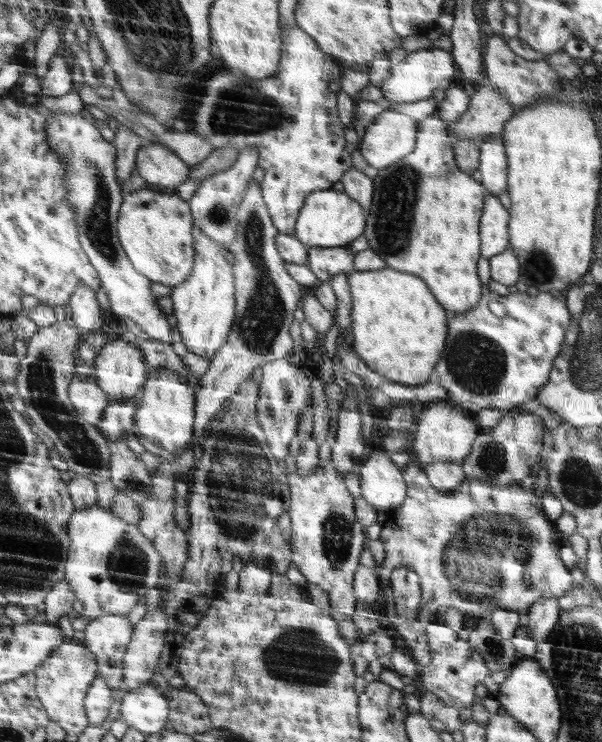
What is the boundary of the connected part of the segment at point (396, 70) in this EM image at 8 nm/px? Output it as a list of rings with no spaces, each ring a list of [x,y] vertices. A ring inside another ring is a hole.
[[[430,47],[408,53],[399,64],[392,64],[391,76],[382,84],[386,104],[408,104],[431,98],[436,89],[448,89],[453,86],[455,62],[453,55],[446,50]]]

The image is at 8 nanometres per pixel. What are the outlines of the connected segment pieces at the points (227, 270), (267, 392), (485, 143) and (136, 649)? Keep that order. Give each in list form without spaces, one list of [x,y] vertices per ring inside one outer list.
[[[198,226],[192,230],[192,234],[195,237],[195,266],[192,266],[192,273],[186,281],[172,288],[169,298],[186,350],[212,360],[225,346],[235,322],[234,276],[231,264],[224,258],[226,246],[216,244]]]
[[[287,357],[276,359],[262,365],[262,379],[260,380],[259,402],[256,408],[256,418],[267,437],[272,442],[272,454],[276,458],[284,458],[288,454],[288,444],[297,436],[300,416],[308,410],[312,400],[312,386],[306,374],[302,372],[304,365],[292,363]]]
[[[491,135],[479,143],[480,176],[488,194],[502,195],[507,191],[507,154],[499,135]]]
[[[162,606],[150,610],[136,625],[134,639],[128,647],[124,663],[124,681],[129,693],[151,684],[154,676],[158,674],[167,628],[167,617]]]

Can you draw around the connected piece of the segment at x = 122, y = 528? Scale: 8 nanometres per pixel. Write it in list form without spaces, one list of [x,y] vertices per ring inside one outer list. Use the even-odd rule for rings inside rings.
[[[96,505],[86,510],[76,511],[69,526],[72,545],[67,565],[67,582],[74,588],[76,597],[84,604],[83,616],[94,619],[111,615],[128,617],[130,612],[146,599],[152,588],[160,584],[160,552],[146,538],[138,526],[120,518],[115,511]]]

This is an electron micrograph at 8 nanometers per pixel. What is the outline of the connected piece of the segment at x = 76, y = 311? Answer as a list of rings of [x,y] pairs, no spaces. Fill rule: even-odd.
[[[80,283],[78,290],[74,293],[71,300],[71,310],[73,311],[73,319],[77,324],[80,334],[84,338],[88,332],[98,332],[100,328],[106,326],[104,312],[102,312],[101,302],[99,301],[99,293],[92,289],[86,283]]]

